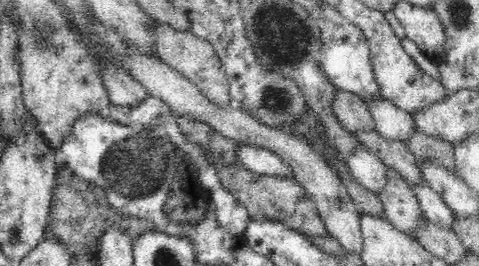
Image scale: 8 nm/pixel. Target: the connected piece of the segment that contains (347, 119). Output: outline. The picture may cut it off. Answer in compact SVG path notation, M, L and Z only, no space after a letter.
M337 89L333 100L333 113L348 131L374 130L374 120L365 100L357 94Z

